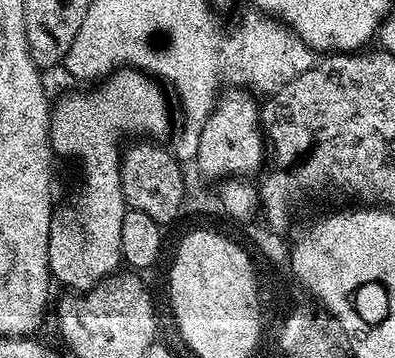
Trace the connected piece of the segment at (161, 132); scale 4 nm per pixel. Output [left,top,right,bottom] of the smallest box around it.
[48,67,174,291]

